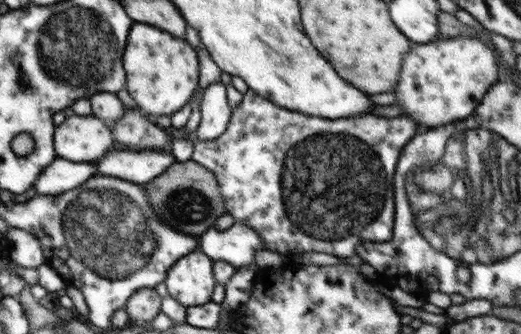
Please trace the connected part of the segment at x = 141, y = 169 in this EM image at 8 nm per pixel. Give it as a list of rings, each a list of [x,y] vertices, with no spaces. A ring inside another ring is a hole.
[[[170,149],[132,152],[112,152],[100,159],[96,176],[128,178],[130,182],[150,182],[177,162]]]

